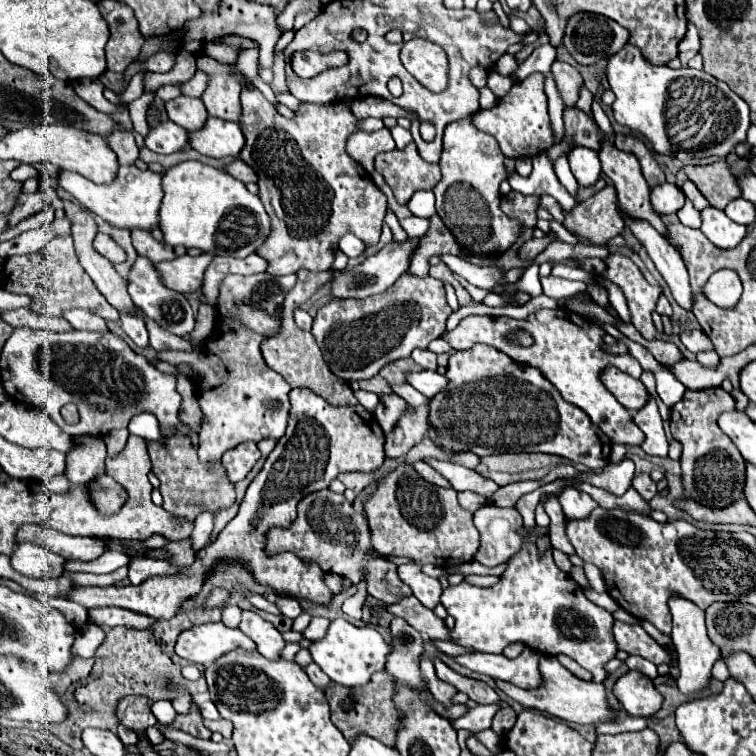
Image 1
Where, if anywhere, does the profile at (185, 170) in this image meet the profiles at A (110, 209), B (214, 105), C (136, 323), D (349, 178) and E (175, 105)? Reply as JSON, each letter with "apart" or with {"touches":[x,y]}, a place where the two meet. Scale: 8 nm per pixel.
{"A":{"touches":[161,199]},"B":"apart","C":"apart","D":{"touches":[270,220]},"E":"apart"}

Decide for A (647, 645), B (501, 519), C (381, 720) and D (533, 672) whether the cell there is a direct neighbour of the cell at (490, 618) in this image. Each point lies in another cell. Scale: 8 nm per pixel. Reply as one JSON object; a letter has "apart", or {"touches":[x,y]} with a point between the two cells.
{"A":{"touches":[613,637]},"B":{"touches":[522,544]},"C":"apart","D":{"touches":[489,652]}}

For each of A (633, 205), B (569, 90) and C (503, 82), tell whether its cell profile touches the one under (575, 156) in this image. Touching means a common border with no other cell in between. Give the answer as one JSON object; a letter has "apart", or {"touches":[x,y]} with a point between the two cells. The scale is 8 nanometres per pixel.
{"A":{"touches":[600,160]},"B":"apart","C":"apart"}

